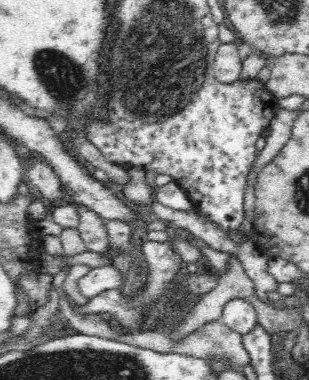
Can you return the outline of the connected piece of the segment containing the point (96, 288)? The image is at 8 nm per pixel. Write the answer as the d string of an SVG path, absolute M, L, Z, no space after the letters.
M111 263L111 265L91 269L79 279L78 287L82 295L91 299L106 289L118 289L123 283L125 283L123 271Z

